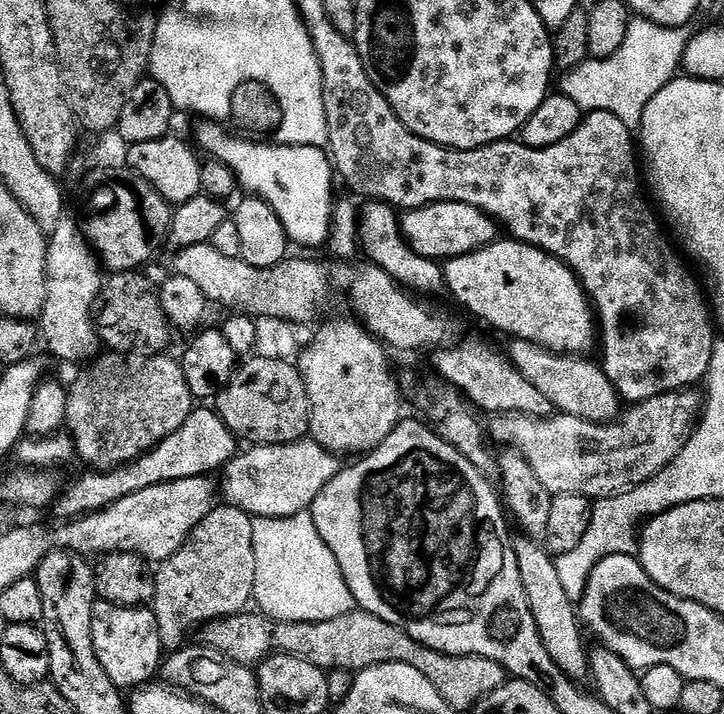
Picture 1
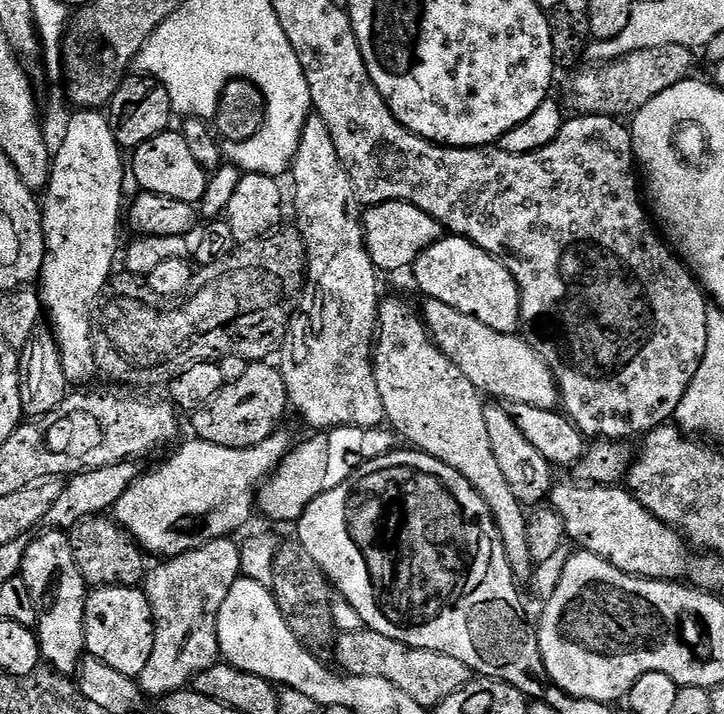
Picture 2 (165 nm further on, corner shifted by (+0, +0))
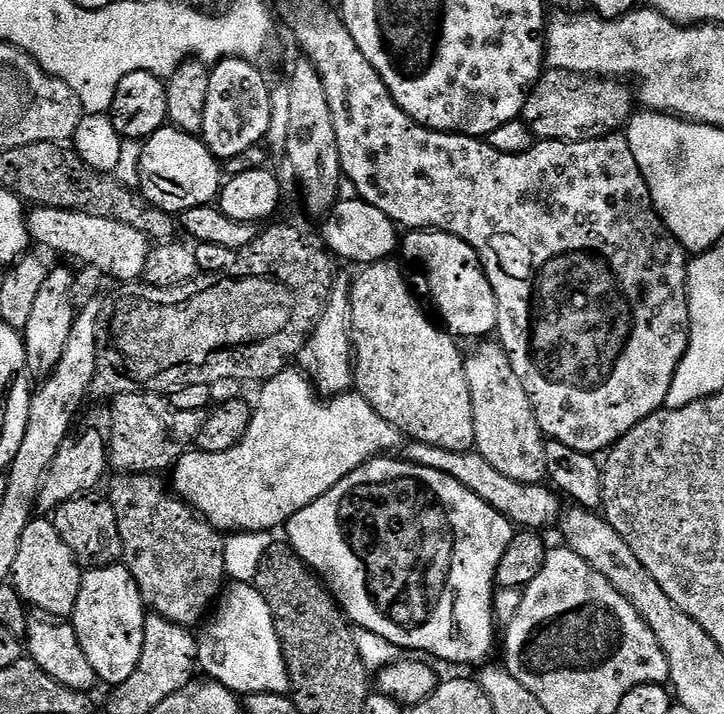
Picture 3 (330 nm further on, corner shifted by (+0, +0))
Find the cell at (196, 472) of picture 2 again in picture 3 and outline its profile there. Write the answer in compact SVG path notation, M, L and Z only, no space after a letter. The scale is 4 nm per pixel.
M295 367L285 368L261 388L264 389L260 392L260 401L255 401L252 424L240 443L221 452L189 450L176 461L170 472L170 484L176 495L224 534L271 533L272 528L283 529L298 510L310 506L310 502L338 486L343 476L349 476L367 460L391 453L388 451L402 440L395 426L377 414L363 396L341 394L322 399L312 381Z

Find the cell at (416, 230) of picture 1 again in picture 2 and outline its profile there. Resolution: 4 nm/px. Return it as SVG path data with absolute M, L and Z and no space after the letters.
M386 202L373 204L363 213L364 240L368 244L368 253L374 266L381 273L400 272L411 269L416 259L430 246L442 239L446 229L426 210L418 210L410 202Z

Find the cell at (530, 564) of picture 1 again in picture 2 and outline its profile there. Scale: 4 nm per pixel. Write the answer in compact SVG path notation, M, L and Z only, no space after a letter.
M385 295L380 301L378 335L374 345L374 367L378 392L382 394L385 421L393 432L409 440L417 452L425 452L458 470L470 486L486 502L496 523L496 529L506 550L510 570L517 581L531 581L534 561L526 530L528 512L514 498L502 469L494 459L490 434L486 431L485 401L482 393L442 354L424 325L421 313L416 312L400 296Z

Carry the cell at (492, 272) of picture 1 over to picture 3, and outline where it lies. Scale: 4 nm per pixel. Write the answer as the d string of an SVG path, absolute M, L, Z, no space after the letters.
M412 230L403 237L402 252L403 248L410 259L424 263L432 296L436 299L437 310L440 311L439 319L453 337L488 338L495 333L498 322L496 295L488 281L488 273L480 263L480 255L465 240L451 236L448 232Z

